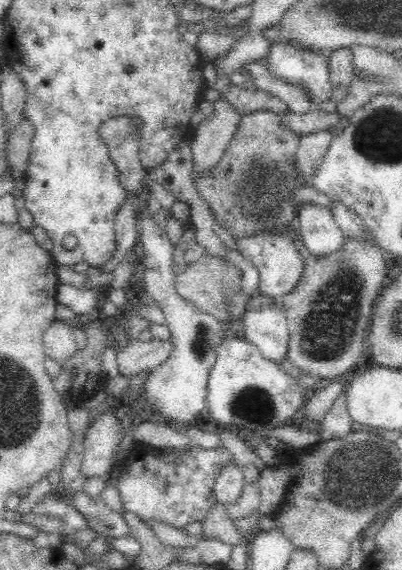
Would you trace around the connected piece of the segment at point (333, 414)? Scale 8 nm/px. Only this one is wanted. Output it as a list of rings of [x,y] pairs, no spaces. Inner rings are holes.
[[[342,388],[342,392],[334,398],[332,406],[330,406],[324,420],[320,422],[321,438],[324,441],[343,439],[352,432],[352,421],[346,411],[346,388]]]

